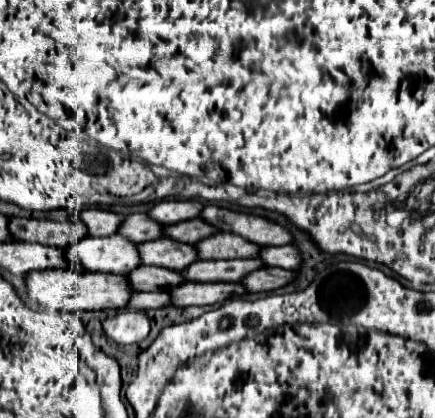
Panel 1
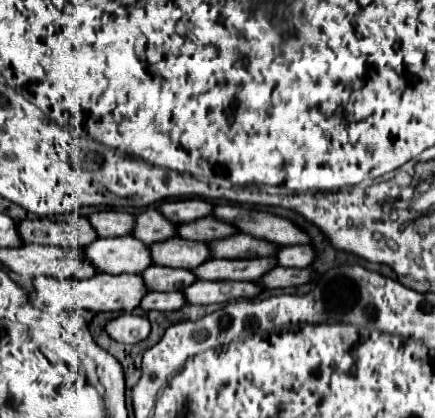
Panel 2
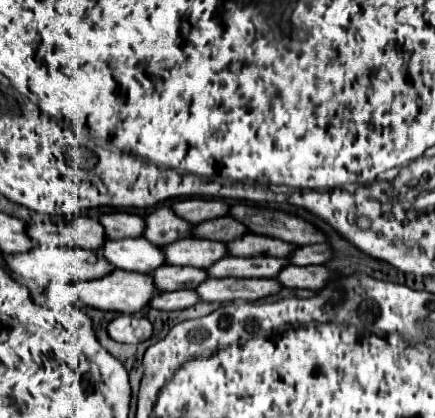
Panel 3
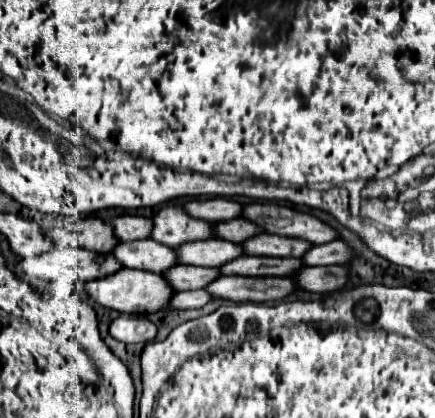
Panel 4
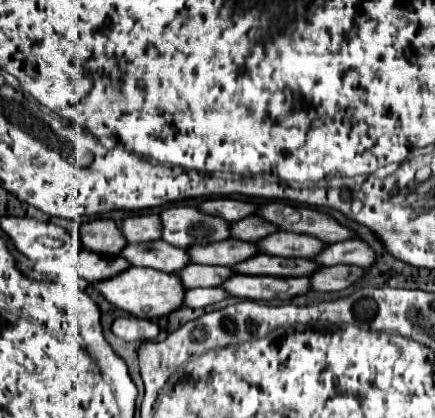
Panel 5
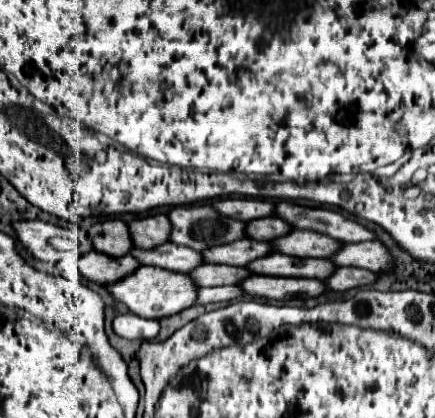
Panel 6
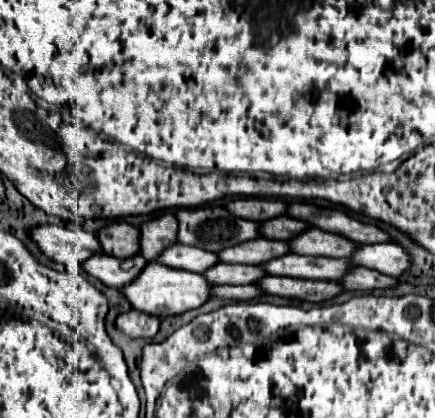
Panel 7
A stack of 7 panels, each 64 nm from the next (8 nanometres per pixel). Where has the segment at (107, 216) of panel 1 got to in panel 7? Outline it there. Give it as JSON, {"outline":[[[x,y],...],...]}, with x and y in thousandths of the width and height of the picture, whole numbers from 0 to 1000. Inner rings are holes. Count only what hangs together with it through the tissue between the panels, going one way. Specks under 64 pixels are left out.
{"outline":[[[395,507],[368,517],[368,522],[354,522],[345,531],[331,531],[322,541],[322,555],[326,555],[326,574],[322,574],[322,589],[326,589],[326,612],[340,622],[340,627],[354,627],[359,612],[368,612],[386,589],[405,584],[405,560],[409,560],[409,526]]]}

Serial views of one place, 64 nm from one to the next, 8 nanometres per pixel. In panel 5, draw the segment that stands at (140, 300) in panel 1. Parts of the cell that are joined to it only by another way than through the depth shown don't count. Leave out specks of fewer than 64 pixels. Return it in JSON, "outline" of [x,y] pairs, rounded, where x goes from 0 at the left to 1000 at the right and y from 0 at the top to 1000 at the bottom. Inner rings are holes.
{"outline":[[[497,684],[497,689],[446,689],[446,694],[432,694],[428,699],[428,713],[423,713],[423,732],[437,732],[437,737],[469,737],[478,727],[492,727],[492,722],[506,722],[515,713],[524,713],[529,703]]]}

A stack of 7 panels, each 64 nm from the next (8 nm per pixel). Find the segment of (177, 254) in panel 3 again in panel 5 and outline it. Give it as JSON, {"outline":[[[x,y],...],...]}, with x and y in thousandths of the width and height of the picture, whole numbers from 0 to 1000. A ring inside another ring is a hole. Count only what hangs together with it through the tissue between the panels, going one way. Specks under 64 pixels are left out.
{"outline":[[[543,569],[437,593],[432,598],[446,632],[483,632],[483,636],[543,636],[579,612],[593,608],[593,584],[584,579],[556,579]]]}

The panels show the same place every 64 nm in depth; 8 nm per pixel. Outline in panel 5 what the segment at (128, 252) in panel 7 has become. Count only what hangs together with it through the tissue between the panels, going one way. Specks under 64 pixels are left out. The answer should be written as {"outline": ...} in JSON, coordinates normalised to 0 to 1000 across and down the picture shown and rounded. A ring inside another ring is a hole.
{"outline":[[[211,526],[189,536],[189,579],[202,598],[253,612],[271,612],[290,589],[276,536],[262,526]]]}

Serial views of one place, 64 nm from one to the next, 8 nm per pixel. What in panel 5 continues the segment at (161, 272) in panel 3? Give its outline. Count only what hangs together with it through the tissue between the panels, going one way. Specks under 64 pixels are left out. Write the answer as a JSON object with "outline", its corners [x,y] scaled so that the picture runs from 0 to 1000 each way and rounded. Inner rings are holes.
{"outline":[[[437,632],[432,641],[418,641],[418,651],[409,651],[409,660],[418,665],[418,679],[428,689],[510,684],[533,656],[538,656],[533,641],[515,641],[515,636],[464,636],[464,632]]]}

